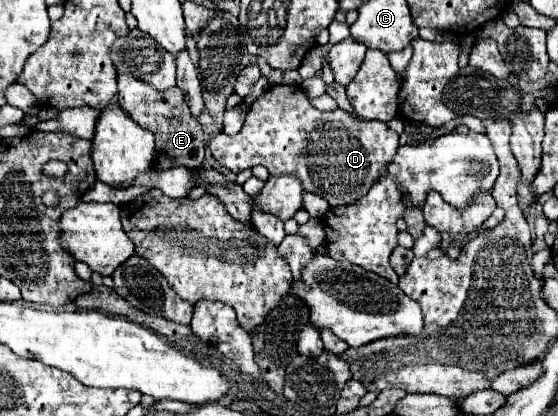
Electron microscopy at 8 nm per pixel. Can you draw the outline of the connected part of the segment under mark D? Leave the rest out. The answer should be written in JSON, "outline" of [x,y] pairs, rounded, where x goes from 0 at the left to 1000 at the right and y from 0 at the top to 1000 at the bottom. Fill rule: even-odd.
{"outline":[[[487,207],[477,216],[473,231],[466,231],[444,264],[437,308],[423,327],[409,322],[387,322],[373,351],[380,351],[380,375],[384,385],[394,389],[394,399],[416,409],[416,413],[434,413],[448,409],[455,399],[473,399],[487,423],[505,423],[505,418],[523,418],[541,438],[541,452],[548,462],[570,466],[588,490],[595,495],[616,495],[616,490],[634,490],[642,486],[670,442],[670,433],[688,418],[692,394],[706,380],[713,361],[713,322],[699,313],[688,293],[674,288],[649,288],[642,279],[631,279],[609,260],[595,269],[573,269],[566,264],[552,231],[527,207]]]}

